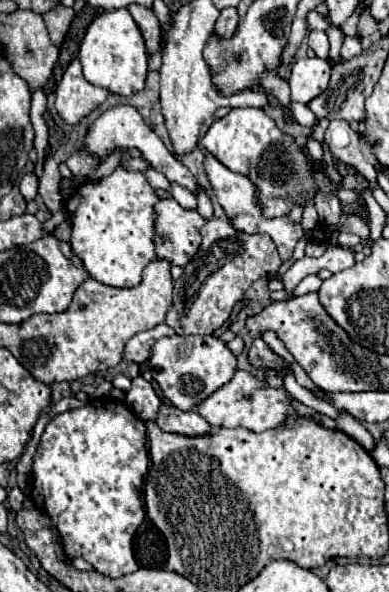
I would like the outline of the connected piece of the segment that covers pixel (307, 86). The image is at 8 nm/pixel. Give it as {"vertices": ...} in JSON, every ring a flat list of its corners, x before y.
{"vertices":[[302,58,290,70,292,102,308,104,328,88,332,66,322,58]]}

